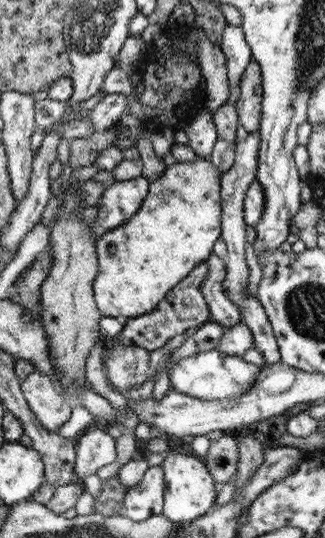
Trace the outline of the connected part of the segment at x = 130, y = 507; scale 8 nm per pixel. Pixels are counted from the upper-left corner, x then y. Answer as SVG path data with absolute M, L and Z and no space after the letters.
M162 464L148 468L140 486L127 490L123 500L123 514L138 522L162 513L165 486Z

